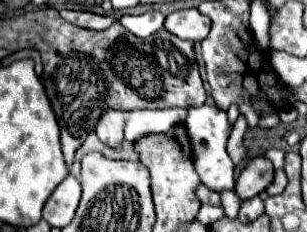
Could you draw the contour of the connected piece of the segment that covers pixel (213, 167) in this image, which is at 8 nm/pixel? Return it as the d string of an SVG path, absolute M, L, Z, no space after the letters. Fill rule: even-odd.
M202 104L202 106L194 106L194 108L188 108L188 118L186 118L186 130L188 130L188 136L190 136L190 144L192 144L192 152L194 152L194 164L196 164L196 172L202 180L202 184L208 188L208 190L214 190L214 192L224 192L224 190L234 190L234 176L232 176L232 170L234 170L234 164L226 152L226 142L228 142L228 136L230 136L230 124L228 124L228 118L226 118L226 112L216 108L216 106L208 106L208 104Z

